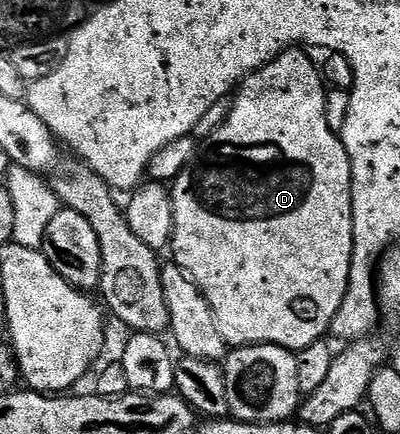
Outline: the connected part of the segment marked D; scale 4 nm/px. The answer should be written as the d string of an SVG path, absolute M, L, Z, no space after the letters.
M301 48L284 50L263 68L249 74L232 95L230 114L221 127L197 147L197 154L179 172L171 184L173 195L173 250L172 261L183 267L189 279L199 288L215 316L215 328L223 336L226 347L282 346L285 350L298 351L307 344L322 341L330 333L335 316L343 304L343 296L349 287L351 256L353 255L353 213L351 212L351 160L347 148L341 142L338 131L327 124L327 87L321 77L318 63L312 62Z

